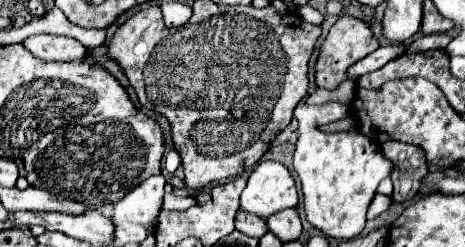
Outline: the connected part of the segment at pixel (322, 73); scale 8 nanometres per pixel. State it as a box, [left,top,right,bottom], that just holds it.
[316,16,378,90]

